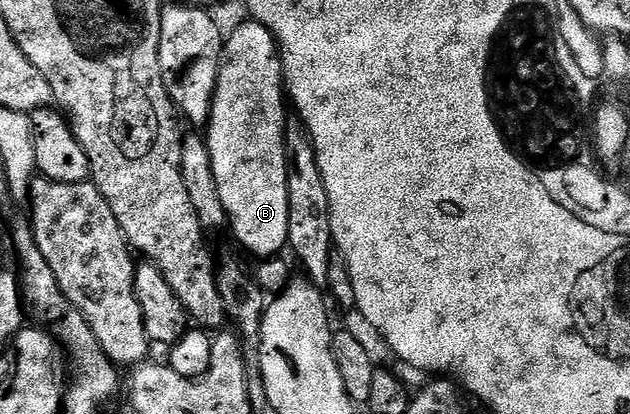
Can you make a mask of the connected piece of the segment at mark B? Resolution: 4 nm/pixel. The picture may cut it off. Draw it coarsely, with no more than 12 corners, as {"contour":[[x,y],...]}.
{"contour":[[223,44],[205,142],[229,231],[287,247],[279,44]]}

